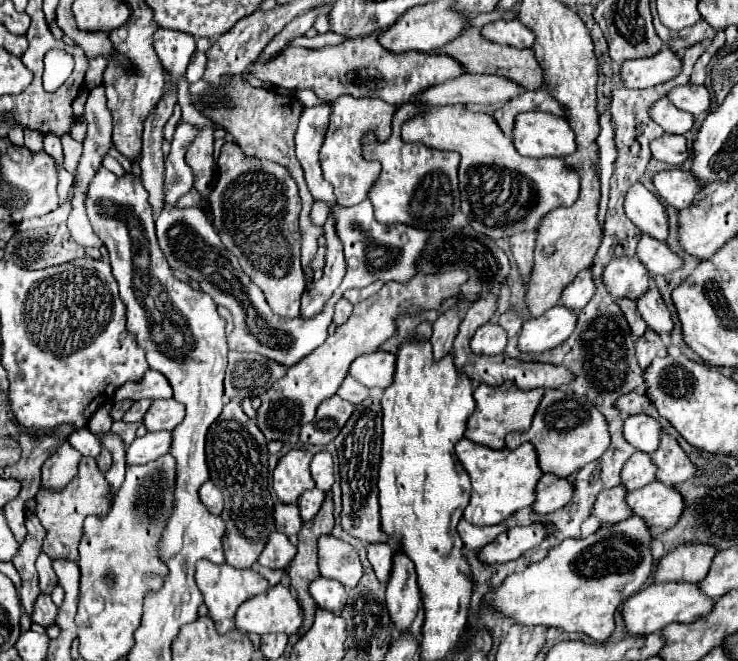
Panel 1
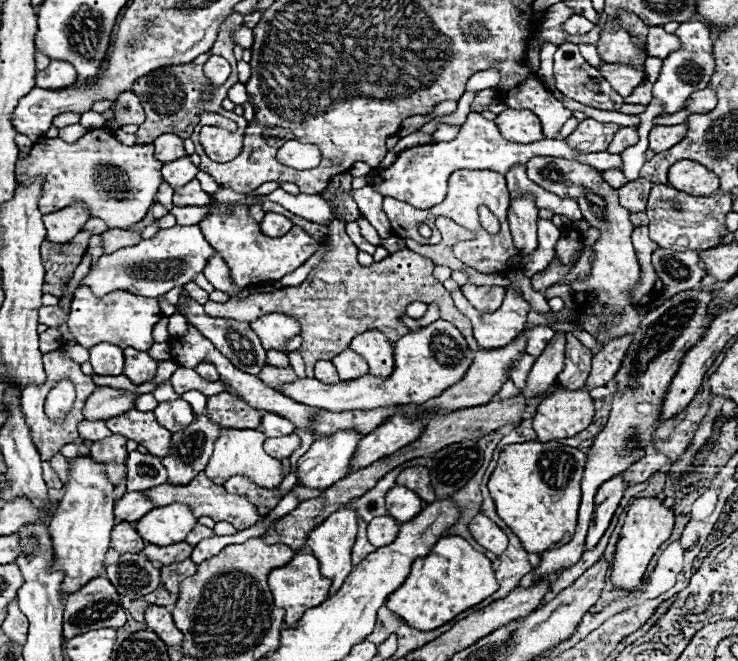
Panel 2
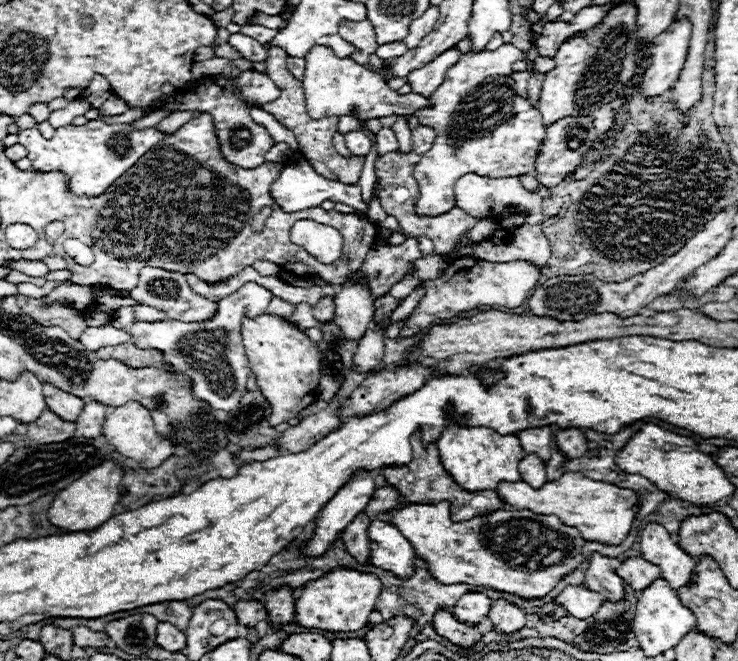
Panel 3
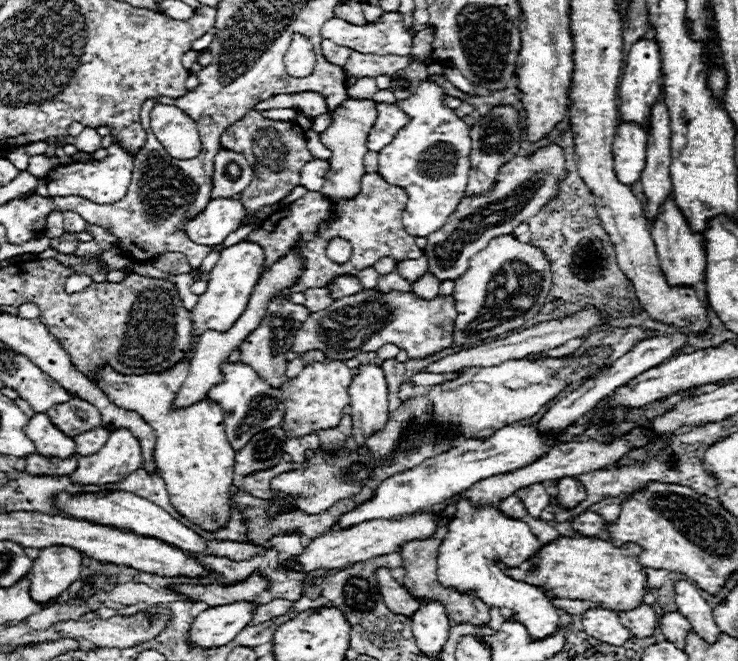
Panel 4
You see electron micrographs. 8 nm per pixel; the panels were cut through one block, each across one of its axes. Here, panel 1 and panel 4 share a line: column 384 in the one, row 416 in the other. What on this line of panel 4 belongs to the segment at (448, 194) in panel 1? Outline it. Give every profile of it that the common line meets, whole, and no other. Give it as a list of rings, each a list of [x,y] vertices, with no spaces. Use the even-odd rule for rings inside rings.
[[[186,358],[162,374],[124,376],[104,366],[98,378],[90,378],[116,406],[132,410],[152,426],[156,434],[154,464],[160,470],[174,508],[200,524],[204,530],[222,528],[230,516],[230,488],[234,480],[234,448],[224,432],[224,414],[216,402],[206,396],[194,406],[174,406],[176,394],[188,376]]]

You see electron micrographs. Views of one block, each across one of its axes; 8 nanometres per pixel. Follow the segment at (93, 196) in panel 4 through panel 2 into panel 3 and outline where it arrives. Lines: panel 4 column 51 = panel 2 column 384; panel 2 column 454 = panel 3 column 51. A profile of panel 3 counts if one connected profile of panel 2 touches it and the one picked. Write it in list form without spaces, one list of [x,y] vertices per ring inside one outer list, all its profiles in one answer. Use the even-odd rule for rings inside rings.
[[[90,120],[84,126],[62,126],[56,128],[48,140],[36,128],[20,132],[20,144],[28,150],[34,172],[58,170],[70,178],[70,190],[74,194],[102,194],[116,178],[120,178],[136,160],[146,154],[156,142],[166,138],[156,128],[132,130],[130,124],[106,124],[102,120]]]

